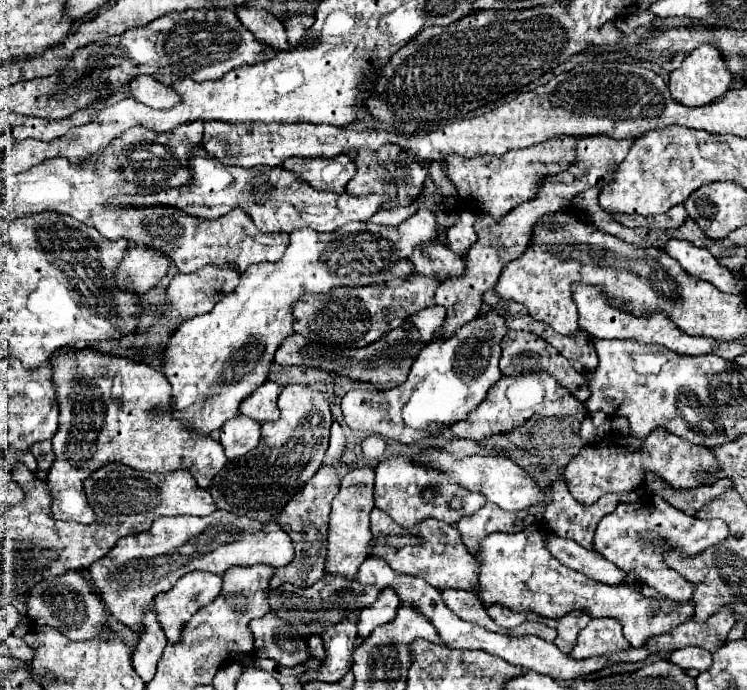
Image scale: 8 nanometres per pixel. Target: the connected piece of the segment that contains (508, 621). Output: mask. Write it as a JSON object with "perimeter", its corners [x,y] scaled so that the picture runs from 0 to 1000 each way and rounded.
{"perimeter":[[[661,877],[661,880],[653,880],[651,883],[651,888],[669,906],[669,909],[691,909],[691,906],[696,906],[696,903],[701,903],[701,900],[710,900],[710,888],[688,888],[688,886],[683,886],[683,883],[677,883],[677,880],[667,880],[667,877]]]}

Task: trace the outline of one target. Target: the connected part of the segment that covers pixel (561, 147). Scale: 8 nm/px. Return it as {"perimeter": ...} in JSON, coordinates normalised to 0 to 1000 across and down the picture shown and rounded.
{"perimeter":[[[763,199],[736,201],[699,219],[680,219],[672,228],[597,225],[594,230],[597,254],[610,268],[616,288],[627,300],[643,300],[648,309],[661,312],[661,317],[672,317],[683,300],[693,300],[693,294],[715,288],[715,277],[720,277],[720,259],[752,251],[758,242],[763,242],[763,236],[771,236],[771,201]]]}

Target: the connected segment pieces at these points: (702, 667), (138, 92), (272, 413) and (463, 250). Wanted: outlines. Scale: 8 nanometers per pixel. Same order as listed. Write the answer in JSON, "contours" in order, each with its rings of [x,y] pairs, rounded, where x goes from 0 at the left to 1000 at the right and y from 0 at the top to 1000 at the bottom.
{"contours":[[[[916,938],[902,943],[894,952],[897,961],[913,967],[913,970],[934,970],[934,972],[945,972],[953,961],[953,946],[940,941],[940,938]]],[[[201,109],[182,112],[174,120],[174,132],[177,132],[179,143],[185,143],[190,149],[198,149],[198,155],[203,155],[203,158],[222,161],[222,158],[241,149],[241,143],[238,143],[238,138],[230,126],[222,126],[212,117],[206,117]]],[[[359,549],[356,555],[351,555],[351,561],[345,561],[321,584],[321,599],[335,607],[343,607],[345,613],[369,610],[375,604],[375,596],[369,590],[372,572],[375,572],[375,558]]],[[[618,306],[616,317],[608,329],[600,332],[600,355],[608,367],[613,370],[624,370],[629,355],[637,349],[637,338],[635,338],[635,309],[629,306]]]]}

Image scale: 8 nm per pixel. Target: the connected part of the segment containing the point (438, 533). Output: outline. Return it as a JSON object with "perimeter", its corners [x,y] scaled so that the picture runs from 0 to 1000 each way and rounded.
{"perimeter":[[[498,738],[495,746],[495,764],[498,764],[498,778],[506,781],[506,775],[565,775],[565,787],[549,790],[549,793],[501,793],[501,804],[511,807],[530,830],[541,833],[554,833],[570,839],[584,854],[624,854],[624,857],[637,857],[637,842],[640,842],[640,813],[624,799],[616,772],[592,755],[584,752],[568,752],[560,758],[560,764],[535,764],[522,752],[514,741]]]}

